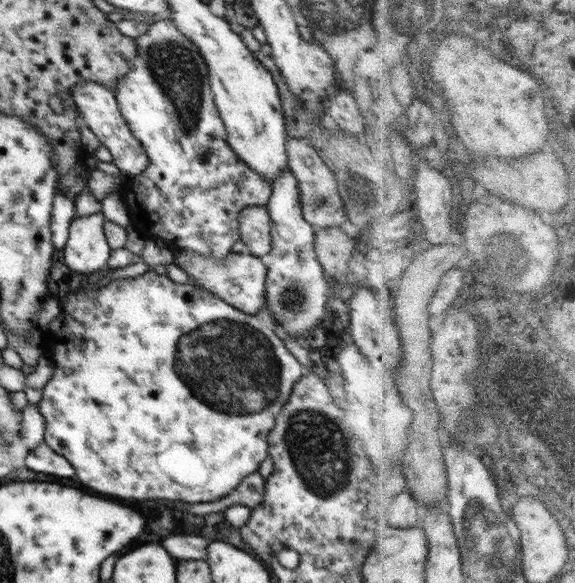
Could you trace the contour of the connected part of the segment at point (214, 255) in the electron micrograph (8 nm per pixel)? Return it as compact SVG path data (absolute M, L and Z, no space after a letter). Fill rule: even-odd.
M161 19L148 25L147 32L135 38L137 41L137 56L134 68L121 80L118 80L115 90L115 100L117 100L118 107L125 117L128 127L135 135L135 138L141 142L147 156L150 158L148 167L139 176L133 177L133 186L131 186L131 196L123 198L126 206L129 209L131 223L137 228L145 238L159 238L163 239L167 246L174 252L179 253L183 249L188 249L192 252L198 252L205 258L212 258L216 262L225 260L226 256L232 252L233 245L240 238L240 224L238 221L238 214L248 205L265 205L270 199L272 193L272 184L269 179L261 176L252 168L249 168L245 161L242 161L237 153L229 146L227 129L225 128L223 119L218 111L217 105L214 102L213 92L210 89L210 80L208 75L208 68L204 58L200 55L198 48L183 36L172 20Z

